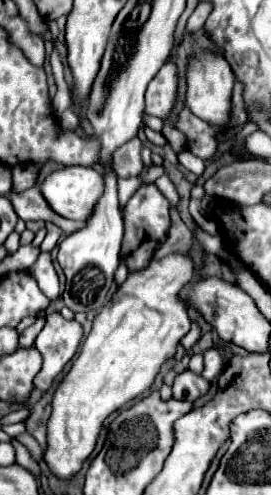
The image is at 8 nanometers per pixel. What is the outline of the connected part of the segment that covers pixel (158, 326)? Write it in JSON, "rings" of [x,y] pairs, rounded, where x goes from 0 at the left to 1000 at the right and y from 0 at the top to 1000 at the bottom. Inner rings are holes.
{"rings":[[[631,511],[601,523],[565,523],[542,543],[483,552],[469,568],[424,588],[417,604],[351,636],[343,665],[306,693],[299,717],[277,725],[225,778],[196,790],[196,838],[173,859],[181,903],[166,911],[166,931],[210,964],[247,968],[299,947],[306,931],[351,907],[380,846],[535,794],[565,778],[565,766],[587,754],[594,737],[646,717],[668,681],[697,669],[705,657],[690,616],[675,612],[661,592],[690,572],[712,568],[712,547],[720,531],[683,511]]]}

